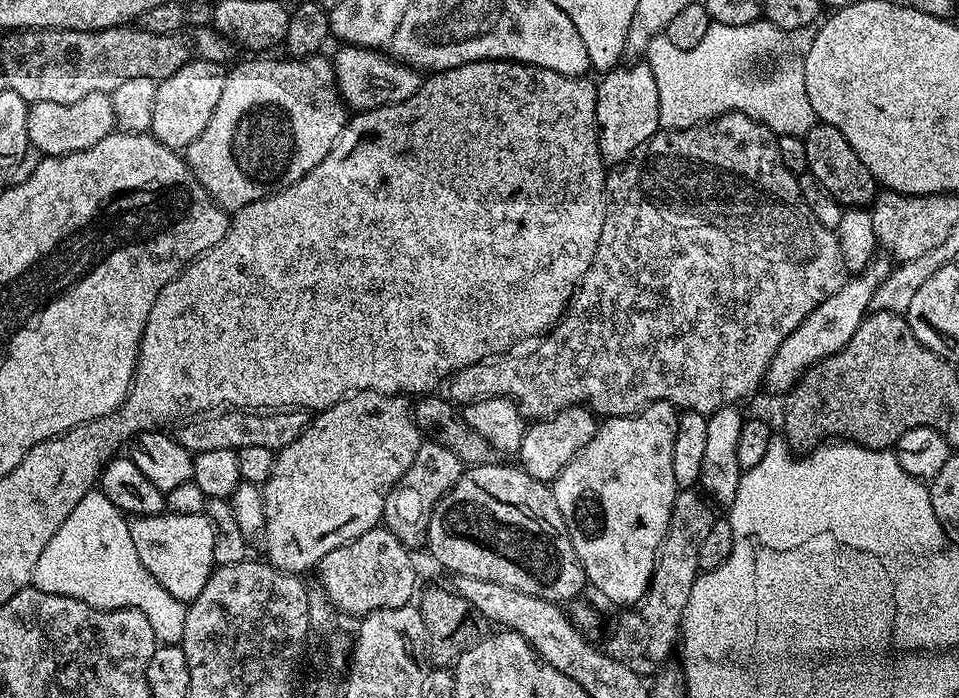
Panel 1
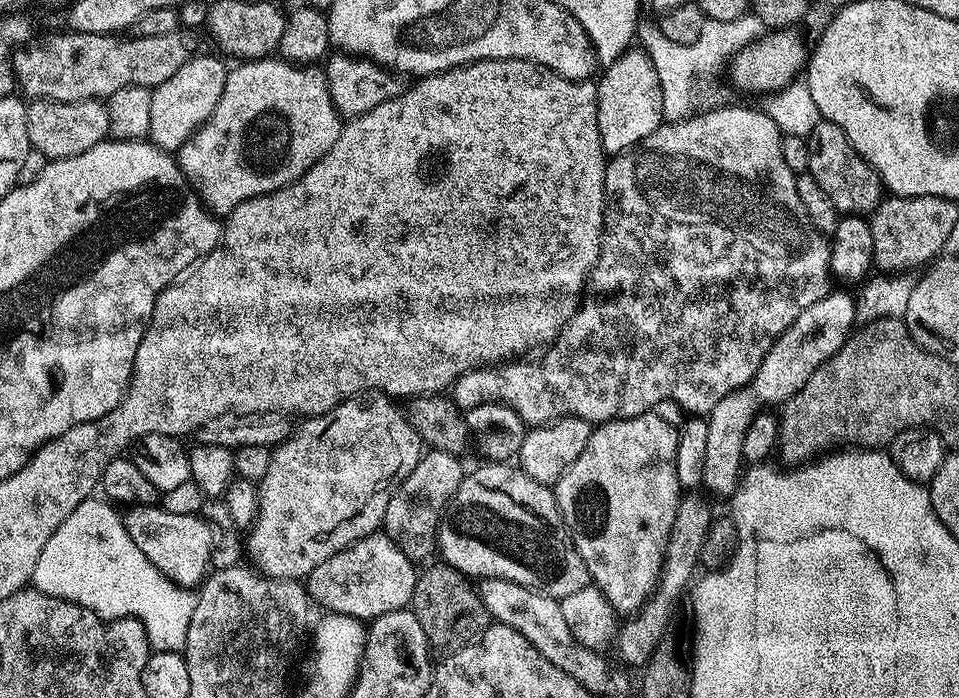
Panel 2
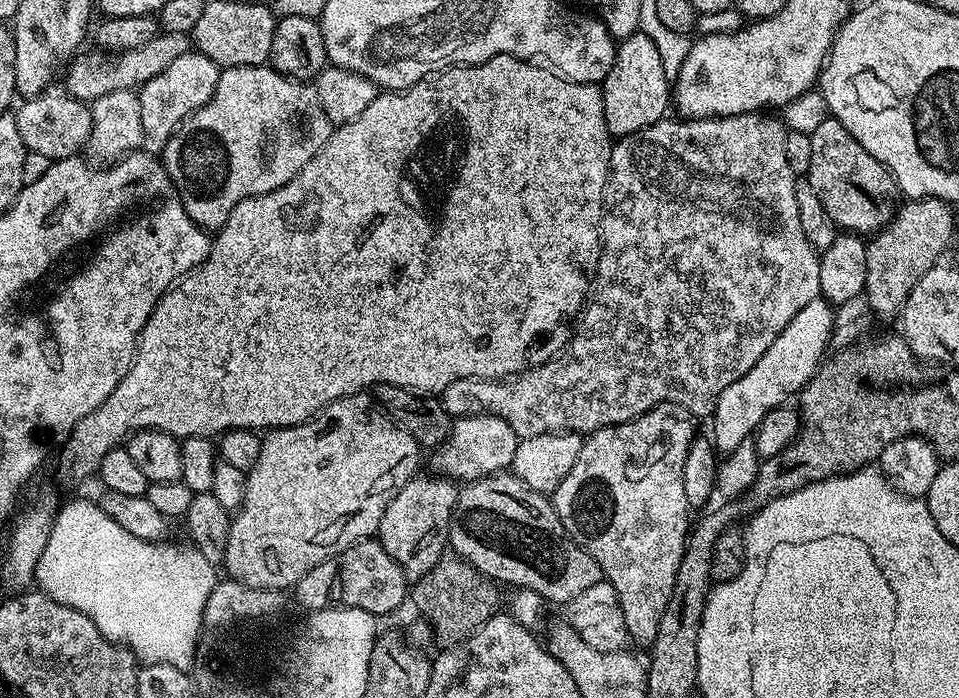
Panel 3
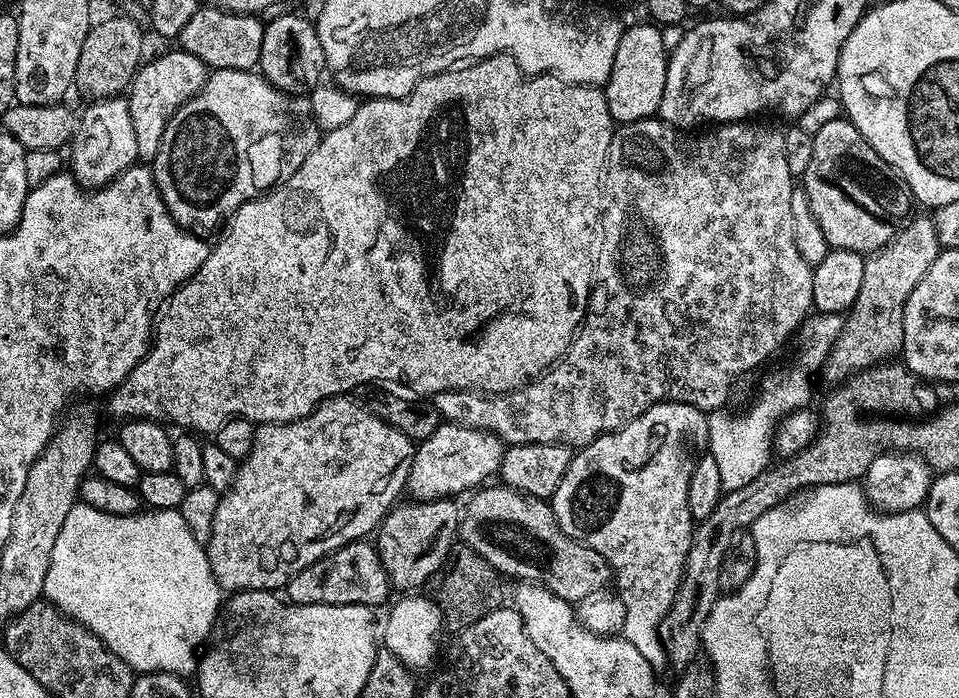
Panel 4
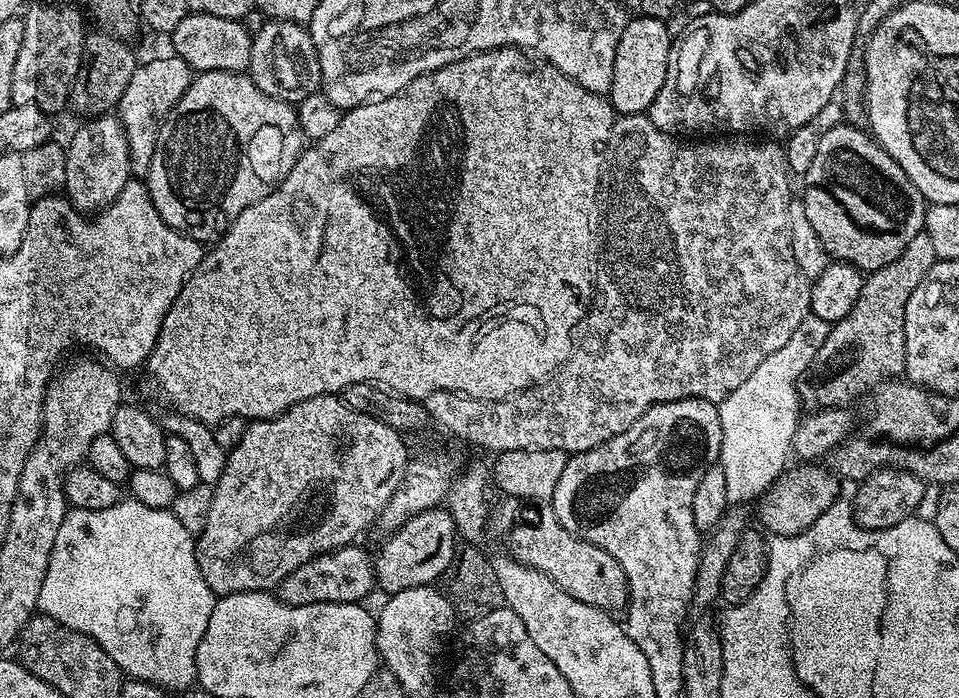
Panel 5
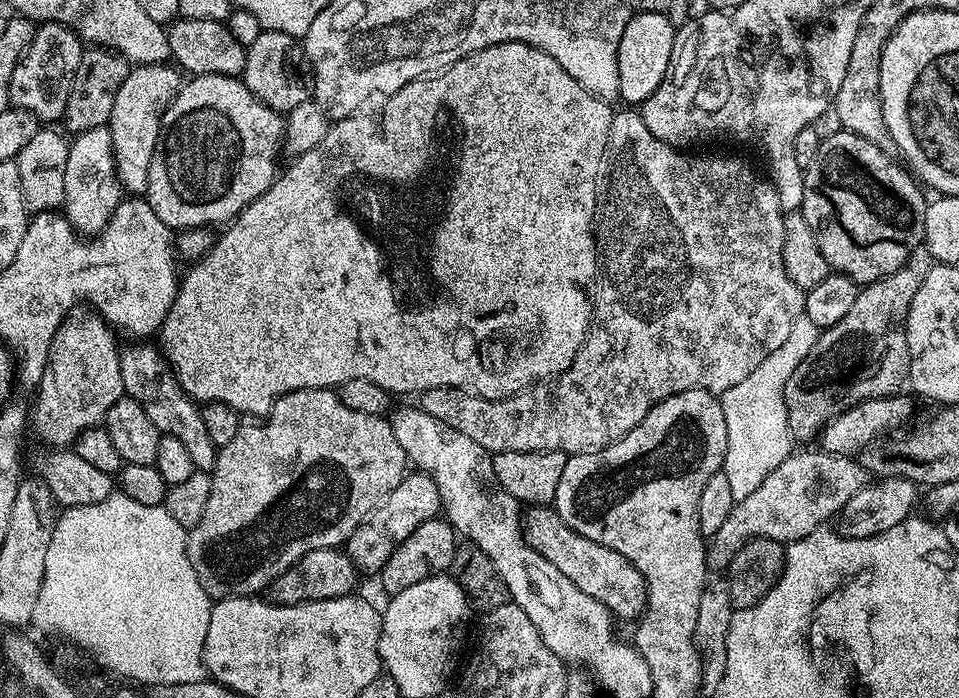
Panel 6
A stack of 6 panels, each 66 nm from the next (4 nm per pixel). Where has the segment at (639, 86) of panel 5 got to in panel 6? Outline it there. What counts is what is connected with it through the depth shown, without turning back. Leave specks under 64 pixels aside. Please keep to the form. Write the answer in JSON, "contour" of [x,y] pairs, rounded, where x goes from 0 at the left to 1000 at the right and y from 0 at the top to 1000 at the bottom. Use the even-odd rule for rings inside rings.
{"contour":[[[663,17],[657,32],[653,32],[649,60],[644,60],[644,129],[647,143],[655,148],[652,150],[670,152],[682,129],[690,123],[690,112],[694,112],[694,100],[699,95],[706,44],[693,20]]]}

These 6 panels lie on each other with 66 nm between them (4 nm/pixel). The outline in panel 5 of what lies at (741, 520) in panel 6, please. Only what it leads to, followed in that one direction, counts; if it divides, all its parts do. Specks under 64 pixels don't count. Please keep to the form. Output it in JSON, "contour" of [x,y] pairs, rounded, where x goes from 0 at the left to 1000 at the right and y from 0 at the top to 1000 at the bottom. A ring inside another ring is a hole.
{"contour":[[[838,662],[834,670],[826,670],[814,681],[795,711],[791,712],[792,745],[796,755],[808,768],[827,768],[844,756],[847,749],[877,709],[877,689],[862,669],[854,670],[851,662]]]}

